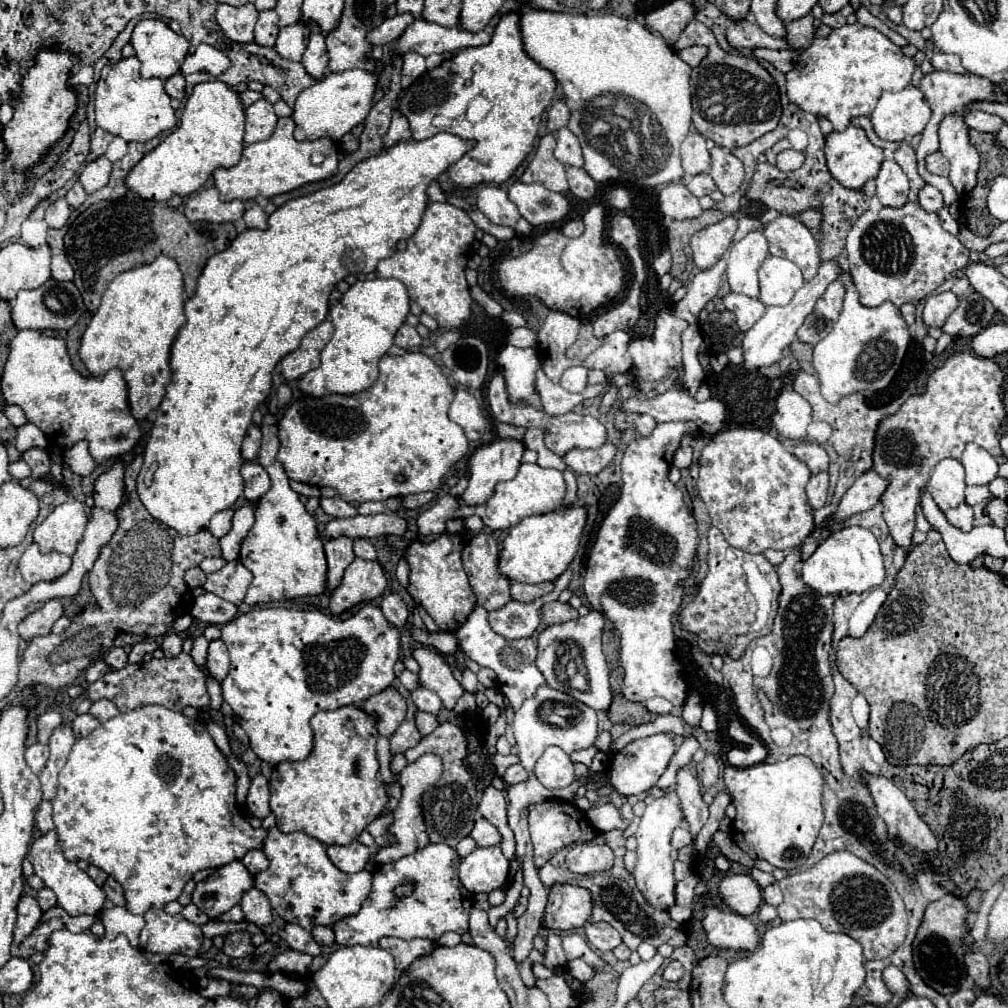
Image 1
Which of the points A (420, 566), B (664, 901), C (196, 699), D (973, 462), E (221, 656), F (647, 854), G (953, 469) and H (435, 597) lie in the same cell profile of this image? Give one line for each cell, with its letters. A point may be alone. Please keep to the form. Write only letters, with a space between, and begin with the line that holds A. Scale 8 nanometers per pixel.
A H
B F
C
D
E
G

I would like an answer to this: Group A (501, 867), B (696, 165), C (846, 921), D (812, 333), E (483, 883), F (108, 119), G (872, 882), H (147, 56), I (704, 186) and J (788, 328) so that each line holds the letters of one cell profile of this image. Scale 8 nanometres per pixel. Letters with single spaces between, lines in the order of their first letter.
A E
B
C G
D
F
H
I
J

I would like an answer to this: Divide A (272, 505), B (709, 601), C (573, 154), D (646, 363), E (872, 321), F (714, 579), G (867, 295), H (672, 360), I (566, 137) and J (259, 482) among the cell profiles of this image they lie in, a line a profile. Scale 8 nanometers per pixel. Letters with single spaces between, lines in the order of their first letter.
A
B F
C I
D H
E
G
J

